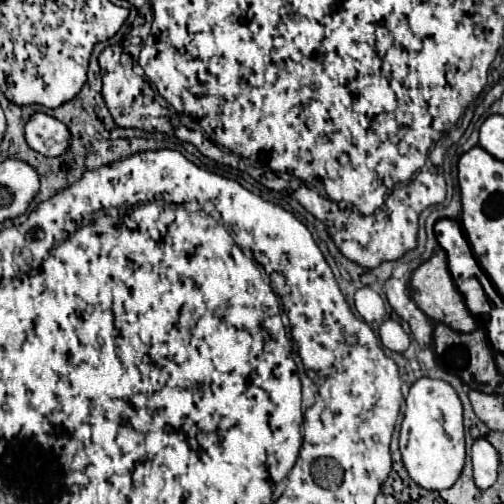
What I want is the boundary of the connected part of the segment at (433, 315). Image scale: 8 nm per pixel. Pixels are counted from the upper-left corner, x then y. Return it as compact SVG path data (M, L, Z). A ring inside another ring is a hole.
M437 249L433 253L433 257L429 261L425 261L423 265L419 265L415 269L415 273L411 275L411 297L417 303L417 307L433 321L445 323L459 333L471 333L475 329L475 319L467 311L463 297L459 295L459 291L451 279L451 273L447 267L447 257L445 257L443 249Z

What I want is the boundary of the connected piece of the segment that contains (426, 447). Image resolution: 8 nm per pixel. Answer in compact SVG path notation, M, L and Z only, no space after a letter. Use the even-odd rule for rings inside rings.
M421 377L411 385L405 401L405 417L399 435L403 467L407 469L409 477L427 491L441 491L451 487L461 475L465 463L463 407L455 389L445 381Z

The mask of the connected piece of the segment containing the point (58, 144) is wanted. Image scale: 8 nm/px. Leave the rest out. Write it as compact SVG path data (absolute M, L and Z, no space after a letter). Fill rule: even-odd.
M33 113L25 125L25 141L33 151L45 157L57 157L69 145L69 129L51 115Z

